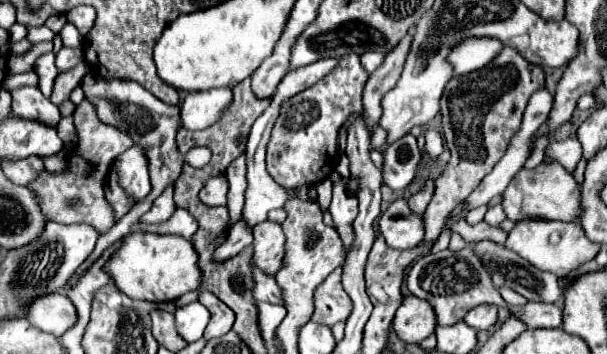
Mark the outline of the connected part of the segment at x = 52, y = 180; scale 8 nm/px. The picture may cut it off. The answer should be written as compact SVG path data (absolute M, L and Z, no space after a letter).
M83 100L77 106L73 118L75 118L79 142L71 156L69 168L63 174L45 172L29 188L37 192L41 210L53 222L61 222L61 224L85 222L95 226L99 232L107 232L113 226L113 210L103 198L103 184L107 180L113 160L121 152L125 152L133 144L133 140L129 140L129 136L125 136L123 132L117 132L117 128L101 124L101 120L97 118L97 110L93 108L93 104L89 104L89 100Z

